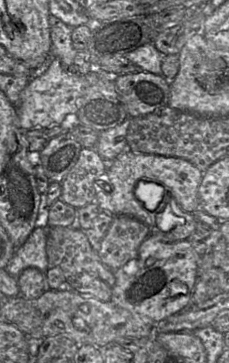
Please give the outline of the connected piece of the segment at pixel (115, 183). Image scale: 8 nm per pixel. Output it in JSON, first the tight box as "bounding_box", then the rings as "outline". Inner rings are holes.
{"bounding_box":[95,149,202,228],"outline":[[[126,149],[112,162],[108,163],[106,173],[97,181],[95,202],[101,211],[108,212],[113,216],[126,215],[133,217],[150,228],[157,225],[156,217],[161,213],[147,210],[135,197],[134,189],[138,181],[152,181],[162,185],[184,212],[194,213],[200,208],[198,187],[202,175],[202,171],[185,159],[134,153]]]}

